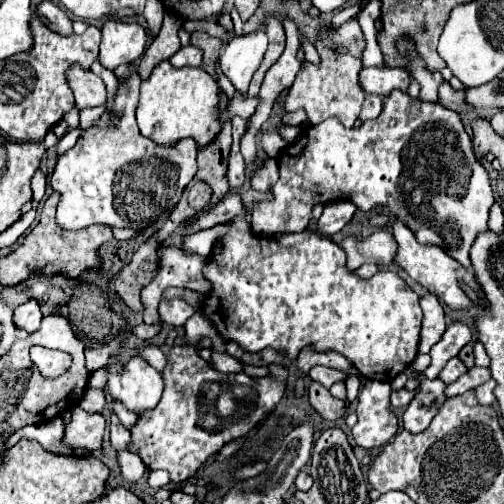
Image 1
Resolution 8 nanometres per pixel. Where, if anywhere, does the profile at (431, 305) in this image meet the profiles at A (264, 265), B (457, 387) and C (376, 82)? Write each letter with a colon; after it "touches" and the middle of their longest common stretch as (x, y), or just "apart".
A: touches (420, 325)
B: apart
C: apart

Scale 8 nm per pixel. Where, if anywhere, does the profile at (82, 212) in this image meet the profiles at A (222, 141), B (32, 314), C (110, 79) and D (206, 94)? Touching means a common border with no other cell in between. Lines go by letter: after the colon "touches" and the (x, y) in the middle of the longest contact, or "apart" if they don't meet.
A: touches (196, 167)
B: apart
C: touches (115, 96)
D: touches (149, 137)

